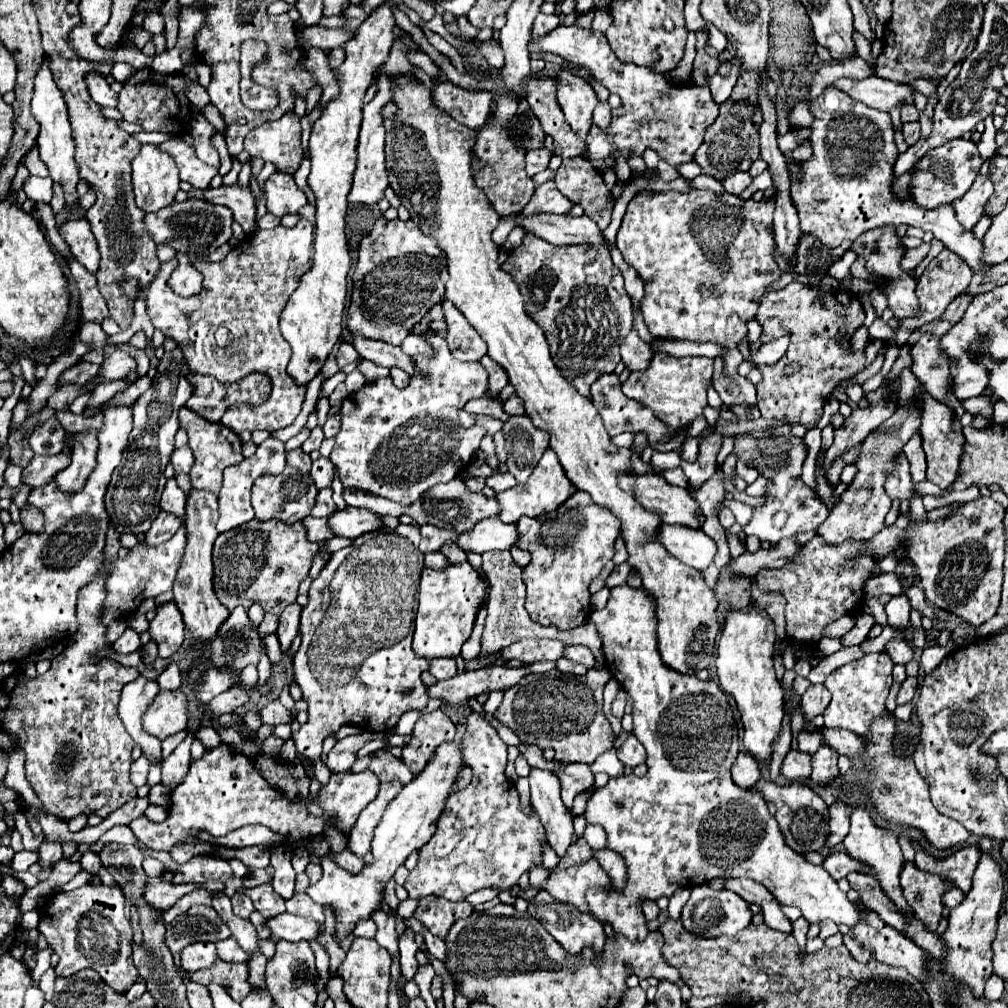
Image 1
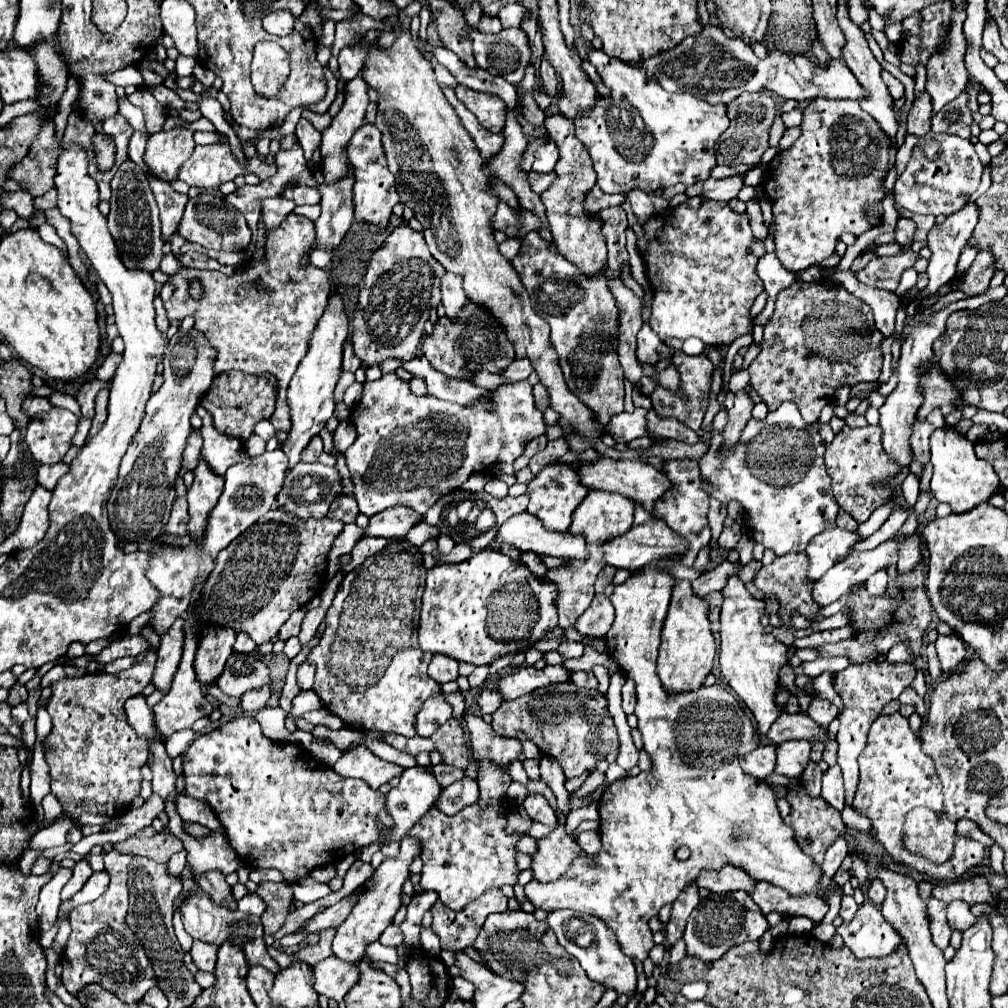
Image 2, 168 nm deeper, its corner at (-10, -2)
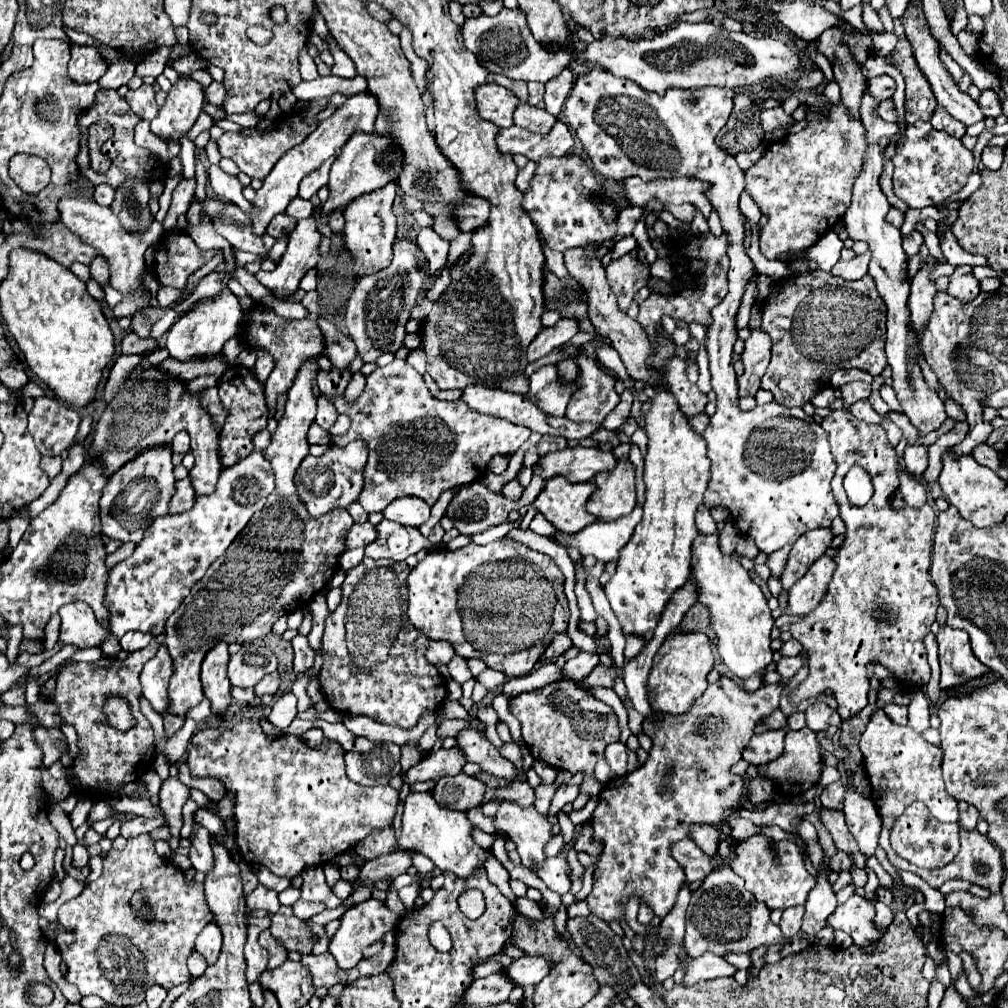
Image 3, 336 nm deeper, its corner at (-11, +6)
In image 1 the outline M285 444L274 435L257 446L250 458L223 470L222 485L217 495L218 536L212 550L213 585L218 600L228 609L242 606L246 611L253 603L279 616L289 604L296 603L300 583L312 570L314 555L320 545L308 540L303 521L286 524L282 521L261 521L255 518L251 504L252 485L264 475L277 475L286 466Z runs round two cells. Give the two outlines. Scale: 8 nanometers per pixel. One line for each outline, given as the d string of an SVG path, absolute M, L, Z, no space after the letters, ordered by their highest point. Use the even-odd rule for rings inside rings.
M272 435L257 446L258 449L253 456L244 458L239 464L224 468L220 493L217 495L219 517L216 530L218 533L238 528L238 526L255 518L255 512L251 504L252 485L254 485L256 479L264 475L277 475L284 471L286 466L284 445L282 441Z
M253 518L238 528L219 533L212 550L216 596L229 612L237 606L248 611L253 603L258 603L263 613L280 617L289 604L296 603L300 583L312 570L312 560L319 549L319 543L308 540L303 521L286 524Z

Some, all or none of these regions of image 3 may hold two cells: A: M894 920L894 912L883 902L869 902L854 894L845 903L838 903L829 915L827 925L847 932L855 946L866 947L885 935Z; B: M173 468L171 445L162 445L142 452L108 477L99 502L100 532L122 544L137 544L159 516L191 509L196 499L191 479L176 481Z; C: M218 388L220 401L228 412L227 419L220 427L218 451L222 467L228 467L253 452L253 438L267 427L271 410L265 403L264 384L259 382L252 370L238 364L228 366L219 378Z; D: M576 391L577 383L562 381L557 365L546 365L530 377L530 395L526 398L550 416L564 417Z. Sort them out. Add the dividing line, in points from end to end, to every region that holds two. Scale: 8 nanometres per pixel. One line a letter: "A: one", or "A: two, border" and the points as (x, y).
A: two, border (874, 903), (872, 924), (882, 934)
B: two, border (176, 481), (175, 491), (169, 500), (169, 512)
C: one
D: one

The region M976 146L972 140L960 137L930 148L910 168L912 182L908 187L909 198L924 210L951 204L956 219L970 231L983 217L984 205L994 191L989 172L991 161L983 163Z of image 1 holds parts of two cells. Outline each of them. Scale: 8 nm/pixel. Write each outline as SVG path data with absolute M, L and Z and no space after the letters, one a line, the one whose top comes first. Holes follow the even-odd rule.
M960 137L950 139L945 144L926 151L922 158L910 168L912 182L908 187L909 198L924 210L952 205L956 199L962 198L972 186L983 164L976 146L972 140Z
M991 161L983 163L968 192L951 205L955 211L956 219L959 219L959 223L970 231L976 226L980 217L983 217L984 205L986 205L988 198L992 197L994 191L990 178L990 167Z

